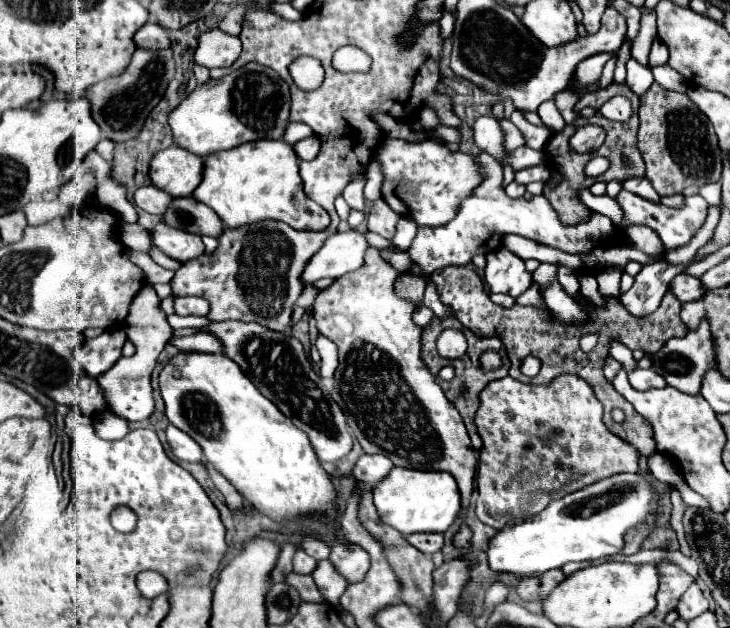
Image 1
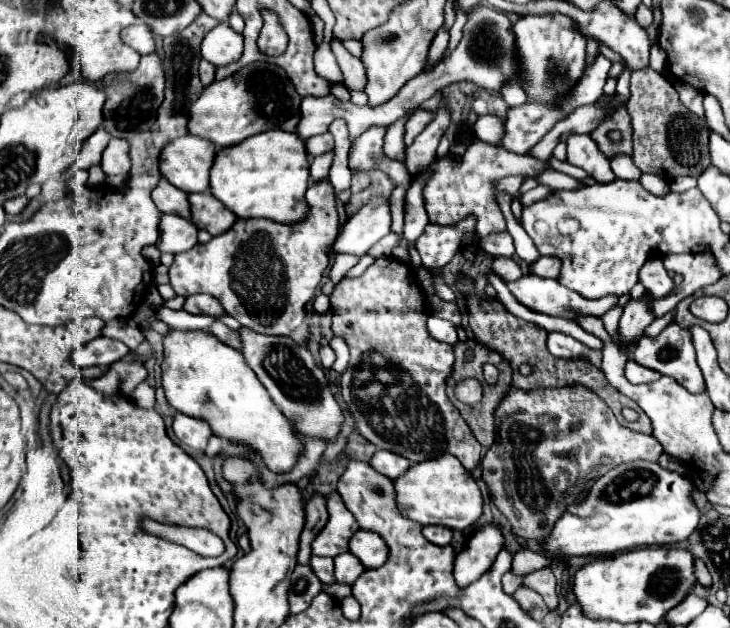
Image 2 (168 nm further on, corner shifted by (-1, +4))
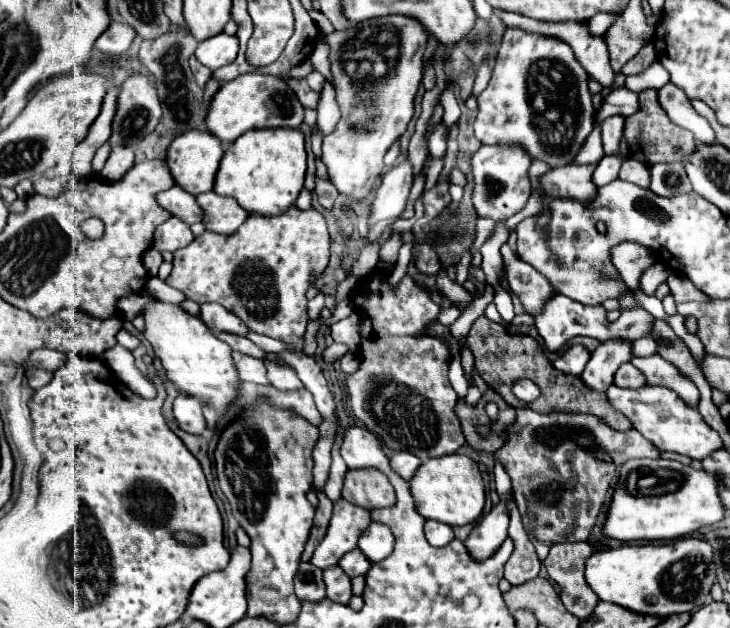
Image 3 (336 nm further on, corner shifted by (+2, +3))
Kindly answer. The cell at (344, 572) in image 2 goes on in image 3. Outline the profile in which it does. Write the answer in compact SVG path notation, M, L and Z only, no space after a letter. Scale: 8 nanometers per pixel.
M353 549L349 553L345 553L339 561L339 567L349 575L349 577L359 577L359 575L365 575L371 567L371 563L367 561L367 557L359 551L359 549Z

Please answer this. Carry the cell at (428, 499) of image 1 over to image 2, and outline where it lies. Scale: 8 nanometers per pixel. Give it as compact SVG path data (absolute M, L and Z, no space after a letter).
M452 454L414 464L404 476L396 478L394 484L402 514L420 524L440 524L452 530L464 530L482 516L484 498L478 482Z

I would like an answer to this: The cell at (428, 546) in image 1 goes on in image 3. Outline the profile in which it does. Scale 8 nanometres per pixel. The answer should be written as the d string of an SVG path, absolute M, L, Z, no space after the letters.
M425 521L425 537L433 547L445 547L455 539L453 529L437 521Z

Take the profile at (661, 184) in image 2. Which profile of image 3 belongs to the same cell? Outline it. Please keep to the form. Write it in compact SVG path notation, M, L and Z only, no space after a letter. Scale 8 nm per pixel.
M627 157L621 165L621 171L619 171L619 179L625 179L633 185L639 185L639 187L649 187L651 183L651 175L649 175L649 169L645 165L641 165L639 161Z

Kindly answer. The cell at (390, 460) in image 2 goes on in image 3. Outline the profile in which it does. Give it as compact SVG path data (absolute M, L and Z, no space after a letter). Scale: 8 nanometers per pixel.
M399 451L391 457L391 465L393 465L393 471L399 473L399 477L405 477L407 481L413 477L415 469L419 467L419 459L407 451Z

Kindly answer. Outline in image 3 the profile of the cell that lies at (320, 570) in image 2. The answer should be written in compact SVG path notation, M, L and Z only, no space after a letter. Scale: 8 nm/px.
M339 565L325 569L323 571L323 581L327 585L327 597L331 601L337 601L337 603L343 603L343 605L349 603L351 579L343 573L343 569Z

